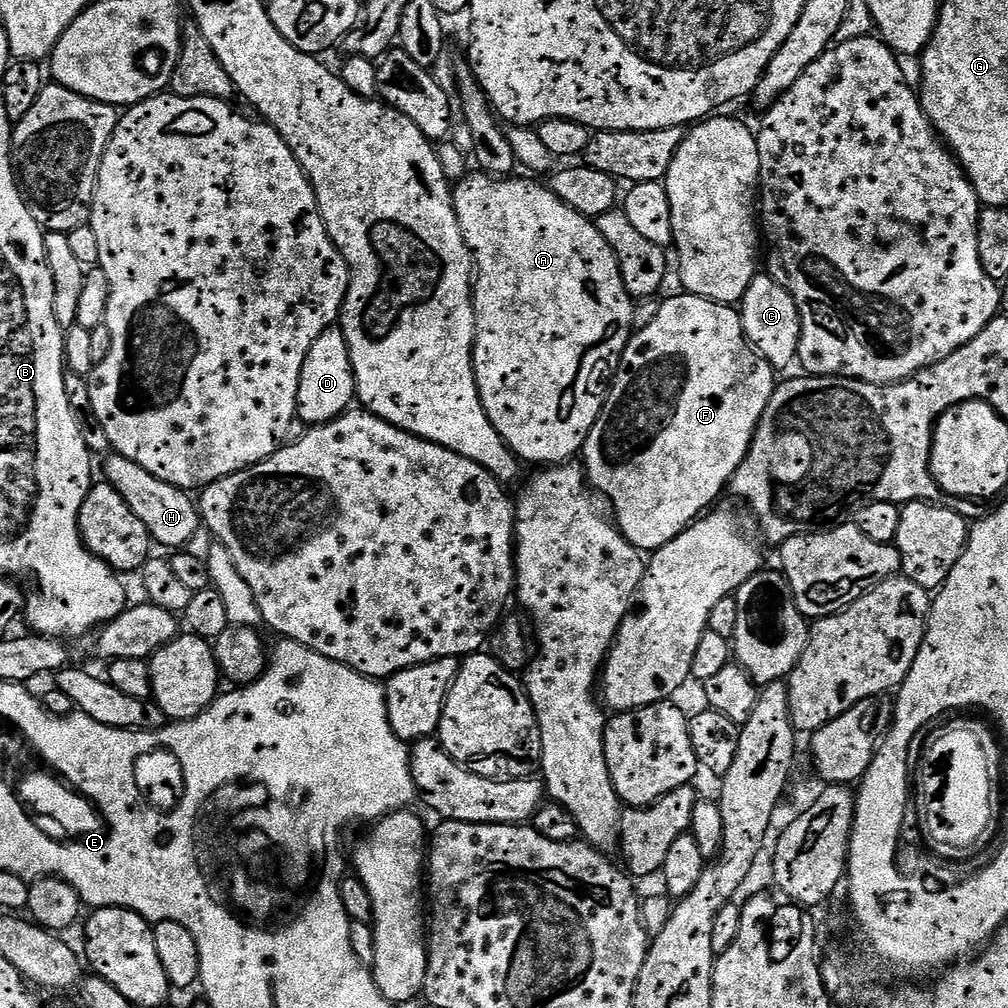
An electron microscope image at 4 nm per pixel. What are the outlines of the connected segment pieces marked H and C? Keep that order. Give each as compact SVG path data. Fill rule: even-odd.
M109 455L103 464L103 479L110 486L114 486L114 490L118 490L122 498L126 498L126 506L130 506L134 514L138 514L142 526L146 526L153 541L159 547L161 544L162 547L168 548L167 550L187 549L190 538L194 538L194 534L202 526L197 501L193 497L191 500L188 497L191 495L185 489L174 486L170 482L162 482L162 478L154 478L150 470L142 470L142 466L130 462L130 458L125 456Z
M758 274L738 305L744 337L773 370L797 363L800 355L800 315L792 295L773 276Z

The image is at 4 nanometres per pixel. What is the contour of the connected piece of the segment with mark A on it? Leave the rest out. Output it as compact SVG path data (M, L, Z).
M469 174L455 185L452 201L456 207L462 238L472 251L474 261L476 341L472 347L472 365L480 401L486 410L486 418L490 418L494 430L498 430L498 434L521 461L528 463L529 460L530 463L536 464L532 466L563 464L581 455L588 431L594 426L594 422L600 417L600 411L604 408L604 398L608 395L612 381L616 379L616 371L620 369L620 359L634 331L632 323L634 301L622 282L622 274L614 250L606 242L606 238L602 238L602 234L589 217L578 214L578 210L566 206L562 198L553 194L551 187L544 185L543 188L532 180L477 175Z

